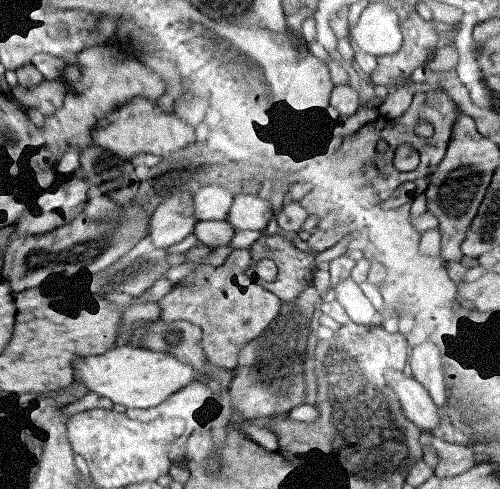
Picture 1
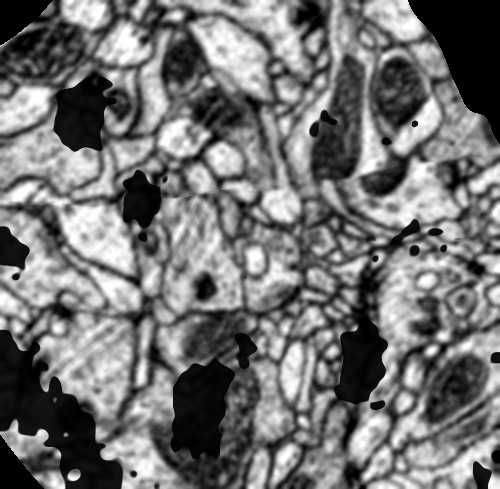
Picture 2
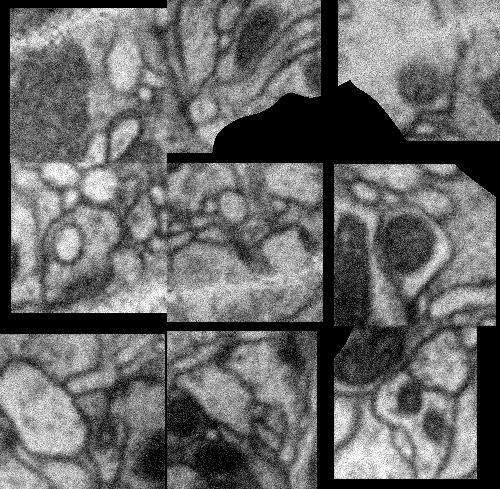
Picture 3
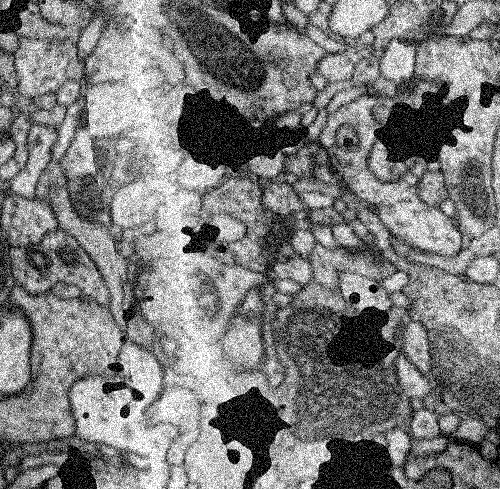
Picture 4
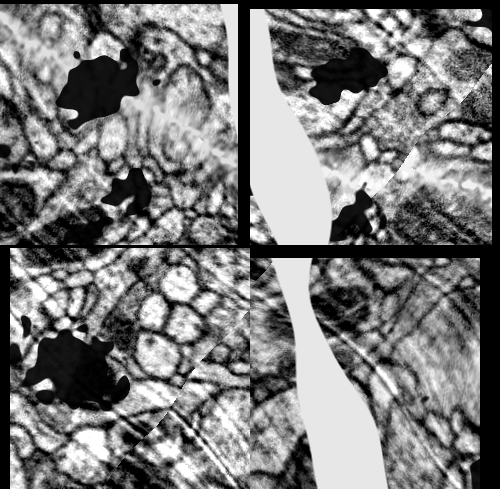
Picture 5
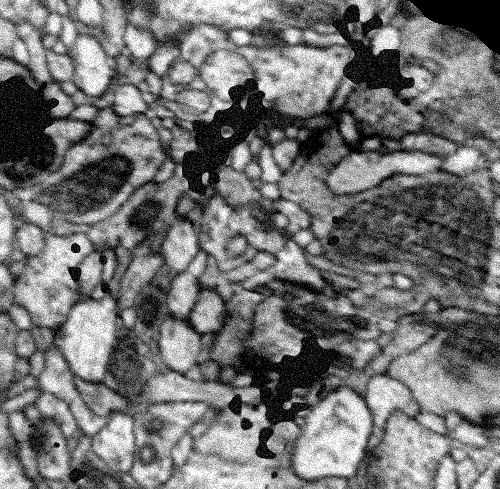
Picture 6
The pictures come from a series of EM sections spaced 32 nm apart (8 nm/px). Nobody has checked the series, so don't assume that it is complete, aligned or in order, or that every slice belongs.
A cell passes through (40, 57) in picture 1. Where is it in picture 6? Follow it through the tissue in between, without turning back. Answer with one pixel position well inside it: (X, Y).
(26, 345)

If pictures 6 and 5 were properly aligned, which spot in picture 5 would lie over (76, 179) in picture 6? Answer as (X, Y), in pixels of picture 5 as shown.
(55, 231)

